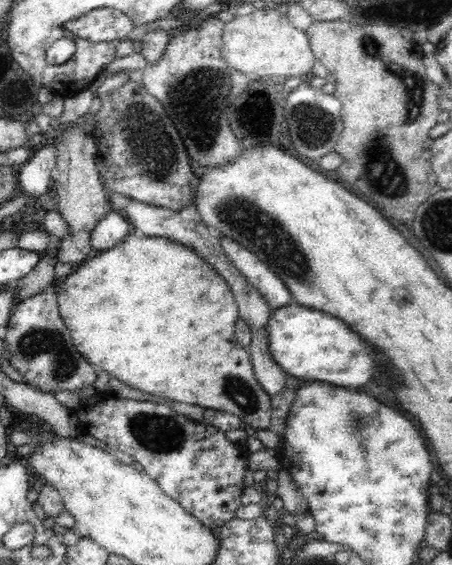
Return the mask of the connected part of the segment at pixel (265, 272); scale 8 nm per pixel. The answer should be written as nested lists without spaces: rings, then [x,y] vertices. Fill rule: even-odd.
[[[220,234],[220,243],[227,258],[265,297],[271,310],[290,305],[293,302],[294,298],[289,289],[285,287],[285,283],[272,270],[269,270],[269,267],[255,253],[239,243],[233,242],[233,239],[225,238],[223,234]]]

